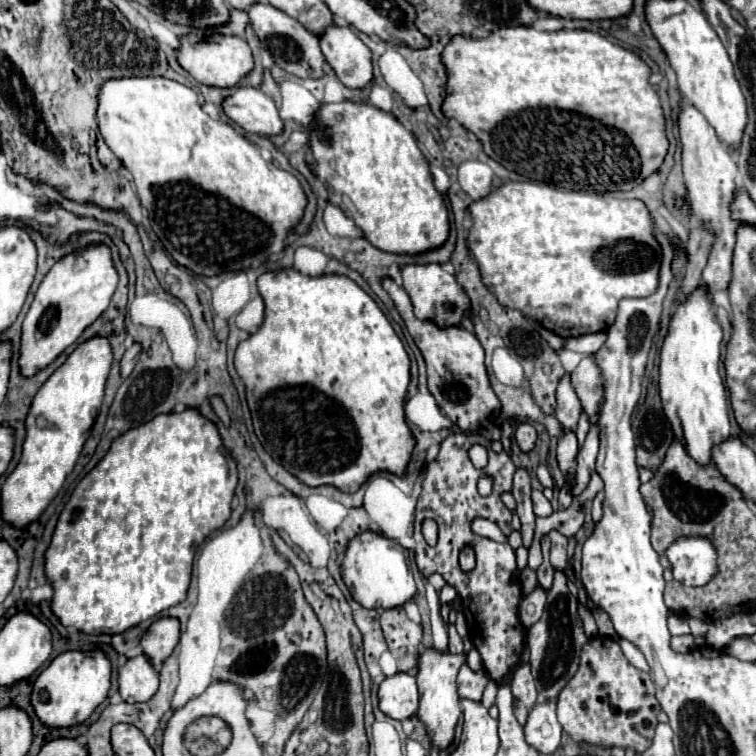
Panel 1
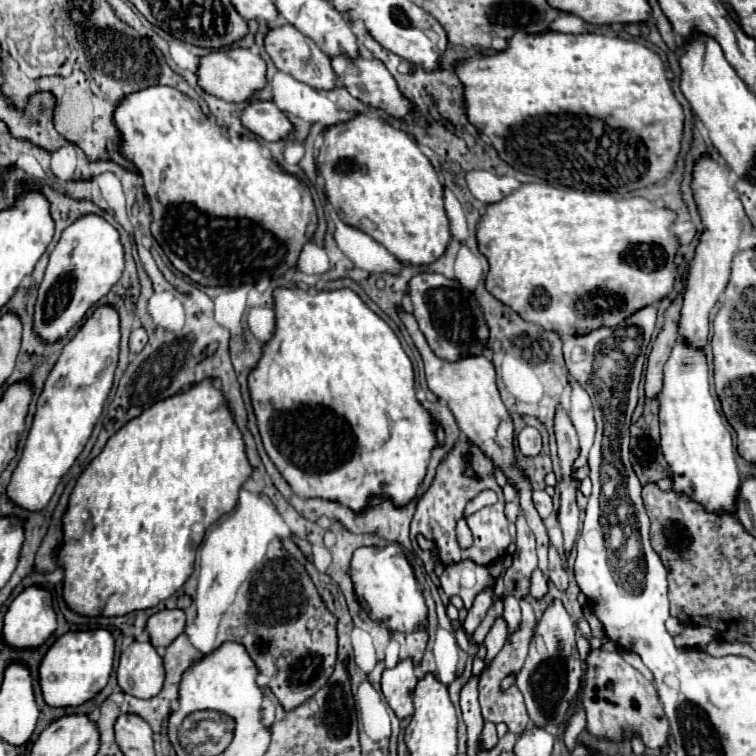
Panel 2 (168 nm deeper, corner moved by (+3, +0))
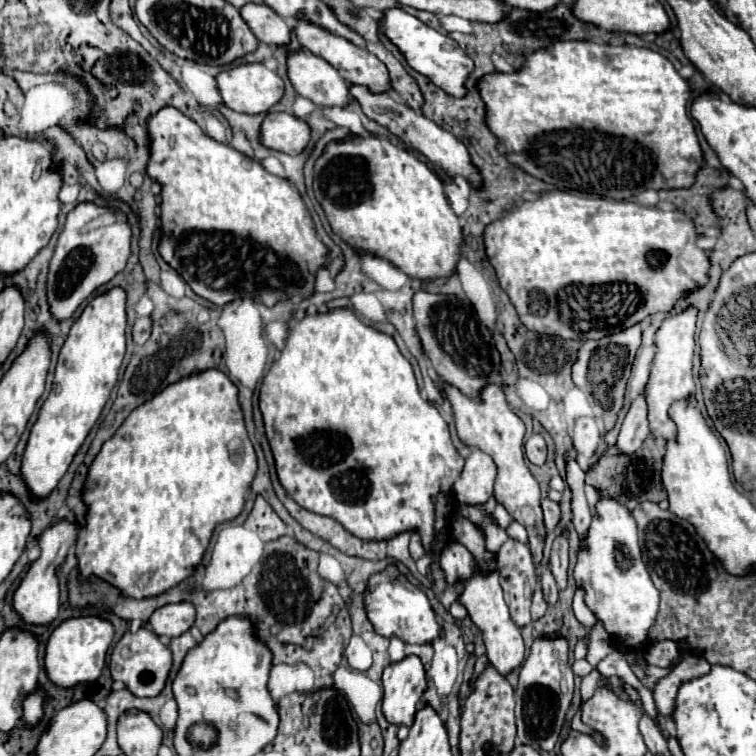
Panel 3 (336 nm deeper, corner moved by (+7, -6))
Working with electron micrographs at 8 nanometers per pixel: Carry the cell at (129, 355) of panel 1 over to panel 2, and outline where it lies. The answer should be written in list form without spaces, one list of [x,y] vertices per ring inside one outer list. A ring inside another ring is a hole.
[[[136,327],[134,331],[132,331],[132,335],[130,335],[130,353],[132,355],[136,355],[136,353],[140,353],[142,349],[144,349],[144,345],[146,345],[146,341],[148,341],[148,337],[146,337],[146,331],[142,329],[142,327]]]

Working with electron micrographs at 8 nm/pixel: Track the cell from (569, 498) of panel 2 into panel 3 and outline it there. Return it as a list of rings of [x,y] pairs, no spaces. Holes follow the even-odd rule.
[[[568,533],[554,539],[552,555],[550,555],[550,569],[558,583],[558,589],[566,589],[566,571],[568,571]]]

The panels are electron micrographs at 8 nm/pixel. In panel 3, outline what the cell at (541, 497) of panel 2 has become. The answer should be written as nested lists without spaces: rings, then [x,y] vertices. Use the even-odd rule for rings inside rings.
[[[542,499],[542,509],[544,509],[546,531],[554,531],[554,527],[560,523],[560,505],[550,499]]]

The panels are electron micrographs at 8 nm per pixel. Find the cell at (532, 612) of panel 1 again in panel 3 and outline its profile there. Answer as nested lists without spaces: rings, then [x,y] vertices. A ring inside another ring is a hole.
[[[498,571],[488,573],[488,575],[470,577],[468,585],[466,585],[466,589],[464,589],[464,593],[460,595],[458,601],[468,609],[472,621],[482,631],[482,639],[486,643],[486,655],[488,655],[488,661],[492,663],[492,667],[500,675],[508,675],[516,667],[520,667],[520,663],[524,661],[524,641],[522,641],[520,629],[510,619],[508,605],[502,599],[502,589],[500,589],[500,583],[498,583]]]

